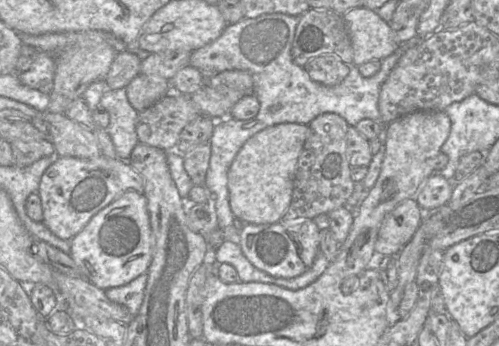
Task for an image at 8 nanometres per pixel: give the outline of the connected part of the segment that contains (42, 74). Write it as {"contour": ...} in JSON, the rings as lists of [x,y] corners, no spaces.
{"contour":[[[38,51],[32,66],[27,71],[18,73],[17,77],[23,84],[50,95],[54,74],[54,58],[48,53]]]}

